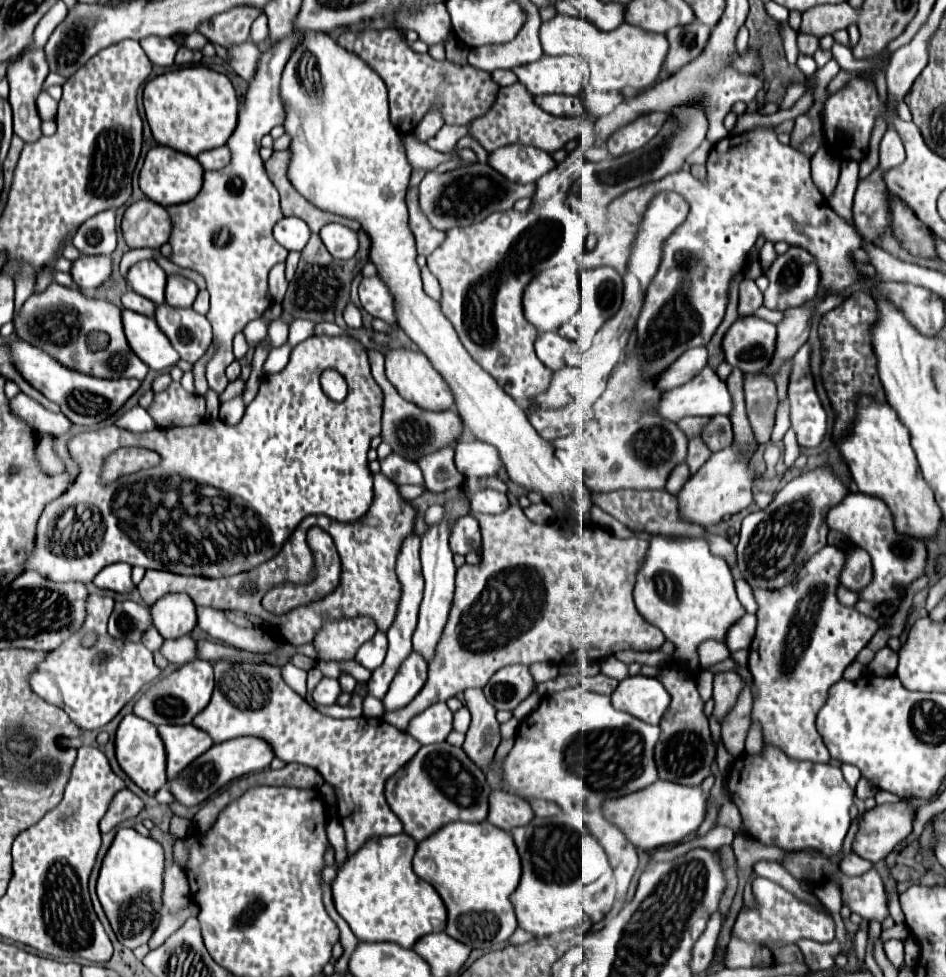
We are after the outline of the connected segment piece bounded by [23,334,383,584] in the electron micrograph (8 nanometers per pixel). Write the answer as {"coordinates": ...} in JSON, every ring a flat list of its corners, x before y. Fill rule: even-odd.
{"coordinates":[[323,334,311,336,297,344,291,351,289,364,281,372,263,378,257,396,235,426,229,426,221,420,203,420,195,426,155,428,141,434,119,426,77,434,69,440,69,452,79,462,79,476,75,484,65,494,49,502,39,516,35,544,23,564,23,570,35,570,53,582,89,584,105,566,127,562,131,566,169,570,175,574,223,578,237,572,247,572,271,560,305,516,325,514,337,522,353,524,369,512,373,502,373,482,367,466,367,452,371,438,381,432,381,402,383,394,371,376,365,348,355,342,355,338],[327,368,337,370,349,386,349,394,343,402,333,402,321,390,319,378],[125,446,159,452,159,466,121,476,111,484,101,484,105,458],[201,486,213,486,221,494,199,496,203,490],[185,496,197,498,197,512,211,508,207,514,211,534,203,532,201,524,197,522,197,514,191,514,185,508,191,506]]}

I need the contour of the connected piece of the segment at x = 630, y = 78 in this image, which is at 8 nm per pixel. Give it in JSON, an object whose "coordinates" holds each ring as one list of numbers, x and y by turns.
{"coordinates":[[561,14,541,24,539,36,541,36,545,54,549,56,569,54,581,62,583,87,589,82,589,66,591,66,591,86,599,92,621,92,621,90,643,92,647,90,659,78,665,56,669,52,669,40,665,38,665,34,645,32,629,24,621,24,619,30,613,30,613,32,601,32,593,28,591,22,585,22,581,18,561,16]]}

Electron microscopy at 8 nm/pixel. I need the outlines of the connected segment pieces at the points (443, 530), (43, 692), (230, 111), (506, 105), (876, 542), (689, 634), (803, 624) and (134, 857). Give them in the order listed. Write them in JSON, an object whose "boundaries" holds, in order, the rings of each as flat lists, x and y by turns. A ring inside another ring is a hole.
{"boundaries":[[[469,498,463,500,453,500,445,504,447,510,447,520,443,524,435,524,429,528,429,532,421,538,421,564,423,564,423,578,425,578,425,596,421,602,421,612,419,612,419,624,413,634,413,650,425,658,425,662,431,662,437,642,441,638,441,632,445,628,445,622,451,612,451,602,453,602,453,592,455,592,455,564,453,564,453,552,449,548,449,528,455,518,467,514,469,510]],[[91,594,87,600,87,618,83,628,67,642,63,642,57,650,49,652,37,672,31,676,33,692,37,692,49,704,63,708,81,730,103,728,145,684,161,674,161,670,153,664,153,654,143,644,115,640,107,634,107,620,113,612,113,606,113,598],[89,632,97,634,97,642,95,646,85,648,81,640],[99,652,105,652,107,660,101,666,95,666,93,658]],[[189,66,153,78,143,92,145,118,151,126,153,138,189,156,225,146,237,126,239,98,231,80,207,66]],[[517,82,513,86,499,88,493,106,483,116,469,122,467,130,469,130,469,136,475,138,487,152,493,152,509,144,523,144,523,146,535,146,539,150,553,154,561,150,569,138,573,138,573,122,575,122,573,118,561,118,541,110,541,106,537,106,529,90,525,90,525,86]],[[849,492,837,506,833,506,827,514,827,524,831,530,843,532,855,546,869,552,873,562,873,580,869,586,859,590,859,598,883,604,889,600,897,600,901,588,907,588,917,578,927,572,927,544,921,538,911,534,899,534,887,504,875,496,867,496,861,492]],[[653,534,649,538,649,548,647,548,641,568,637,572,633,598,635,598,637,610,643,614,643,618,647,622,651,622,653,626,657,626,665,634,665,640,675,644,677,662,683,670,689,670,689,672,697,672,697,668,699,668,697,646,709,638,723,642,729,626,745,614,745,608,737,600,733,576,731,576,727,562,721,556,711,552,709,540,703,536,691,538,691,536]],[[825,546,799,570,797,578,781,590,753,590,757,600,757,638,749,646,749,672,757,696,753,698,751,722,761,724,763,742,777,746,789,758,809,762,829,762,829,752,815,728,815,716,827,700,827,690,841,680,843,670,855,660,861,648,867,646,871,636,879,630,873,618,859,614,855,608,839,604,835,588,839,586,839,572,845,554,835,546]],[[119,828,99,872,97,896,117,934,127,948,147,944,159,924,163,890,163,848,153,838,141,836,133,828]]]}

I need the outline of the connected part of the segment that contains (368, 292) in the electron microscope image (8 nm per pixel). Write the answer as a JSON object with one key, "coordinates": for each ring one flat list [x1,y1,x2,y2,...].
{"coordinates":[[377,274,361,280,358,294,361,306,373,318,381,318,389,324,395,324,395,320,397,320,395,298,393,298,389,286]]}

